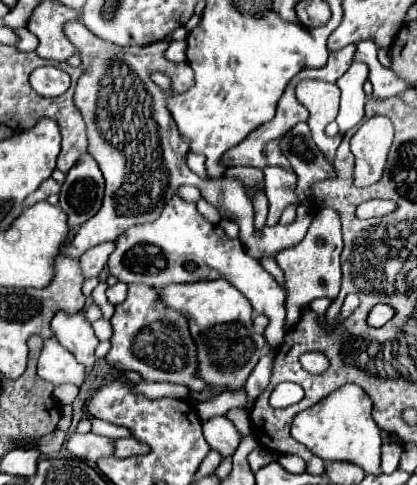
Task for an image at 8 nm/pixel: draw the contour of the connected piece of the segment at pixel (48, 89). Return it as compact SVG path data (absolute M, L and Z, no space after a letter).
M39 67L31 73L31 87L41 97L57 97L69 89L69 75L57 67Z

